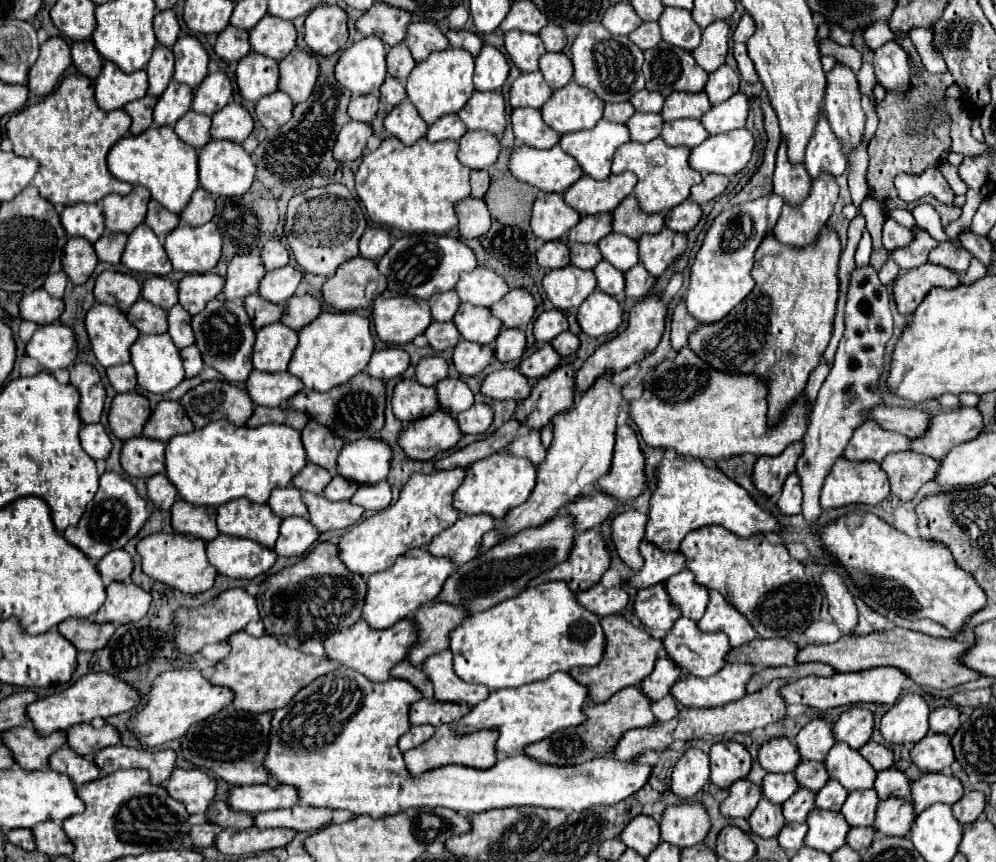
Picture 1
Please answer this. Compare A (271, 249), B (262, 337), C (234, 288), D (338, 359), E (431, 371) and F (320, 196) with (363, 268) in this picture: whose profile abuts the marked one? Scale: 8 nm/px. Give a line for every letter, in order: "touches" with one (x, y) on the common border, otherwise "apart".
A: apart
B: apart
C: apart
D: touches (345, 310)
E: apart
F: touches (342, 263)

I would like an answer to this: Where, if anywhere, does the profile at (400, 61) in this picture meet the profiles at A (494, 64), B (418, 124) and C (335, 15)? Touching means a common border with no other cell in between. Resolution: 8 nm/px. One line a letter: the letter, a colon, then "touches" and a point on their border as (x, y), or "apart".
A: apart
B: apart
C: apart

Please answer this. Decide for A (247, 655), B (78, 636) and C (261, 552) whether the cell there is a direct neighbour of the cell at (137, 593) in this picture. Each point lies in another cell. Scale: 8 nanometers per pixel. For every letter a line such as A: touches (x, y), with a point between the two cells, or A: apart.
A: apart
B: touches (103, 622)
C: apart

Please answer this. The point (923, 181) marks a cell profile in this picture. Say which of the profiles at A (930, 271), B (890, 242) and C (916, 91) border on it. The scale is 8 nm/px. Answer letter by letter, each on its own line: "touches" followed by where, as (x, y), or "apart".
A: apart
B: apart
C: touches (910, 174)

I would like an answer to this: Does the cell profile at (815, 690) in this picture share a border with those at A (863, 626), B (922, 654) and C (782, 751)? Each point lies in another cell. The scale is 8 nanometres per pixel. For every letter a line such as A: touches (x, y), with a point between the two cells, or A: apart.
A: apart
B: touches (876, 667)
C: apart

